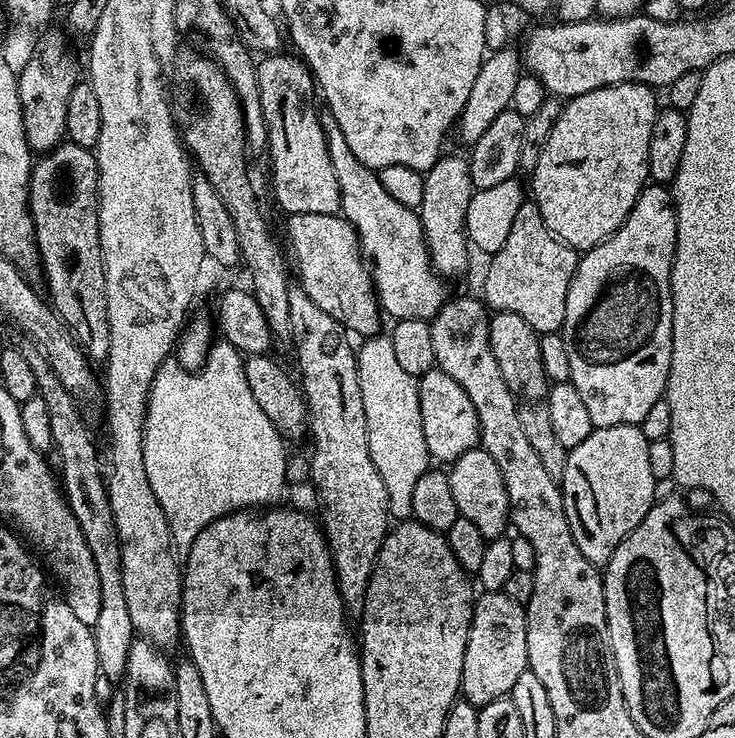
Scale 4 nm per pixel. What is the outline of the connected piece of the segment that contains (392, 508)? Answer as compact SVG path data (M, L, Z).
M391 335L369 336L361 344L364 345L359 345L356 365L358 366L358 386L362 390L362 406L366 406L370 458L374 458L374 466L378 466L378 474L382 474L382 482L386 486L389 517L393 521L403 522L412 516L414 485L430 467L426 434L422 434L422 406L418 406L418 380L417 377L406 374L406 369L398 363Z

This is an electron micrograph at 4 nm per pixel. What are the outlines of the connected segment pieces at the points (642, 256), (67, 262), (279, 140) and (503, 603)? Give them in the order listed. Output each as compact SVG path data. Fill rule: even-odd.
M652 182L641 188L638 202L634 202L634 210L630 210L624 225L598 246L589 248L576 261L574 278L570 282L570 290L566 294L566 318L564 319L562 335L570 354L570 383L578 390L578 395L581 396L586 410L590 413L593 429L609 428L609 430L615 430L625 426L640 426L650 410L653 409L654 404L665 399L668 391L670 358L672 357L672 263L676 253L677 238L676 203L672 200L671 191L665 185Z
M65 142L43 153L32 166L32 177L28 183L28 208L36 227L36 249L40 252L42 276L46 284L48 280L47 299L72 331L76 343L87 352L88 359L93 362L107 361L110 350L110 326L106 306L108 295L104 255L100 245L100 183L93 149Z
M268 54L256 65L258 94L262 98L262 114L268 127L268 147L266 156L272 159L272 192L280 203L284 214L330 214L340 212L340 191L338 178L334 176L334 166L330 164L330 154L324 137L324 127L320 124L320 112L312 109L304 101L304 96L314 92L312 72L303 60L295 55Z
M502 590L481 591L472 606L470 634L466 638L466 658L462 662L460 691L477 710L490 702L503 700L511 693L514 682L523 672L529 671L526 650L528 613L525 605L514 602Z

